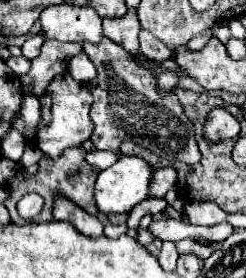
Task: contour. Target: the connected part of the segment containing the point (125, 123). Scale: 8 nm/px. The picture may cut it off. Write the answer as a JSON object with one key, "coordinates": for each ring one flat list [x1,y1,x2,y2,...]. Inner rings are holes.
{"coordinates":[[104,37,98,45,82,43,82,47,98,69,98,77,90,83,94,95,94,103,90,109,94,133,90,135,90,141,94,143,96,149,108,149,118,153,120,143,130,139,138,145,150,147,150,151,170,161,184,161,188,165,200,161,202,153,198,153,194,127,182,113,182,107,172,91,166,97,160,97,156,91,156,77,150,71,142,69,122,49,122,45,110,41,108,37],[122,73,124,73,124,97,116,97,120,93]]}

